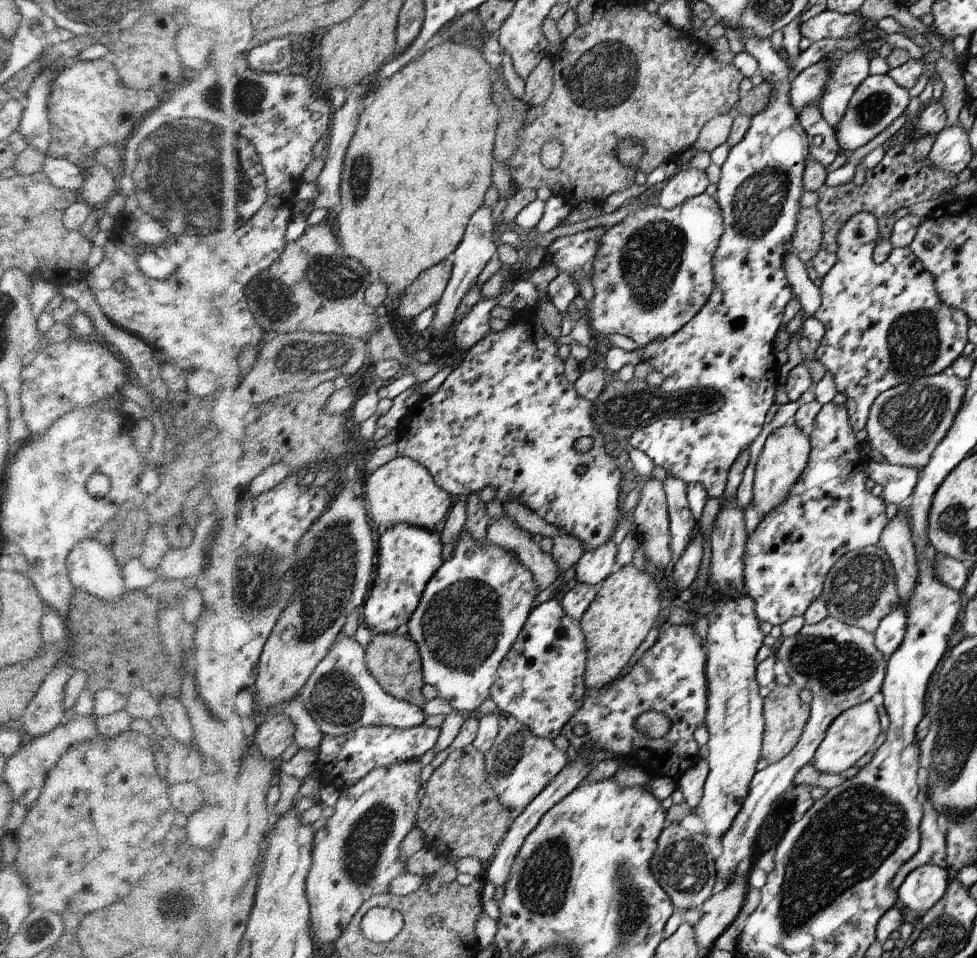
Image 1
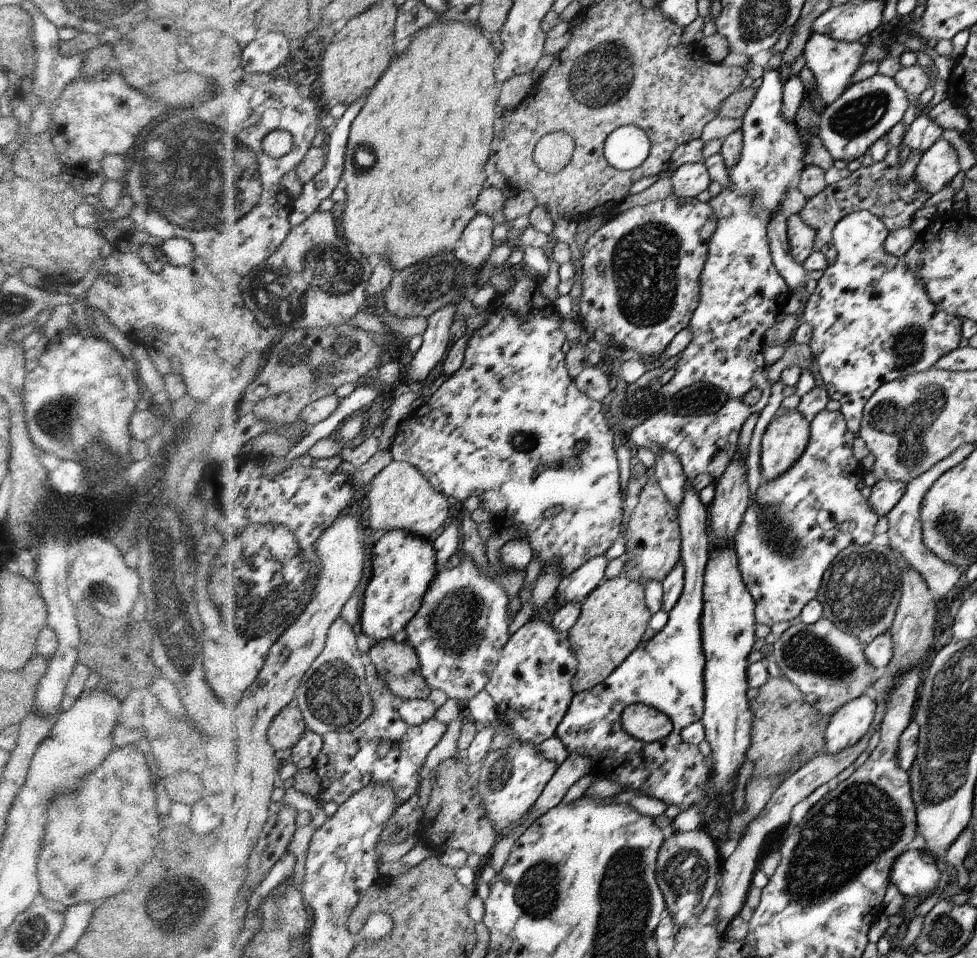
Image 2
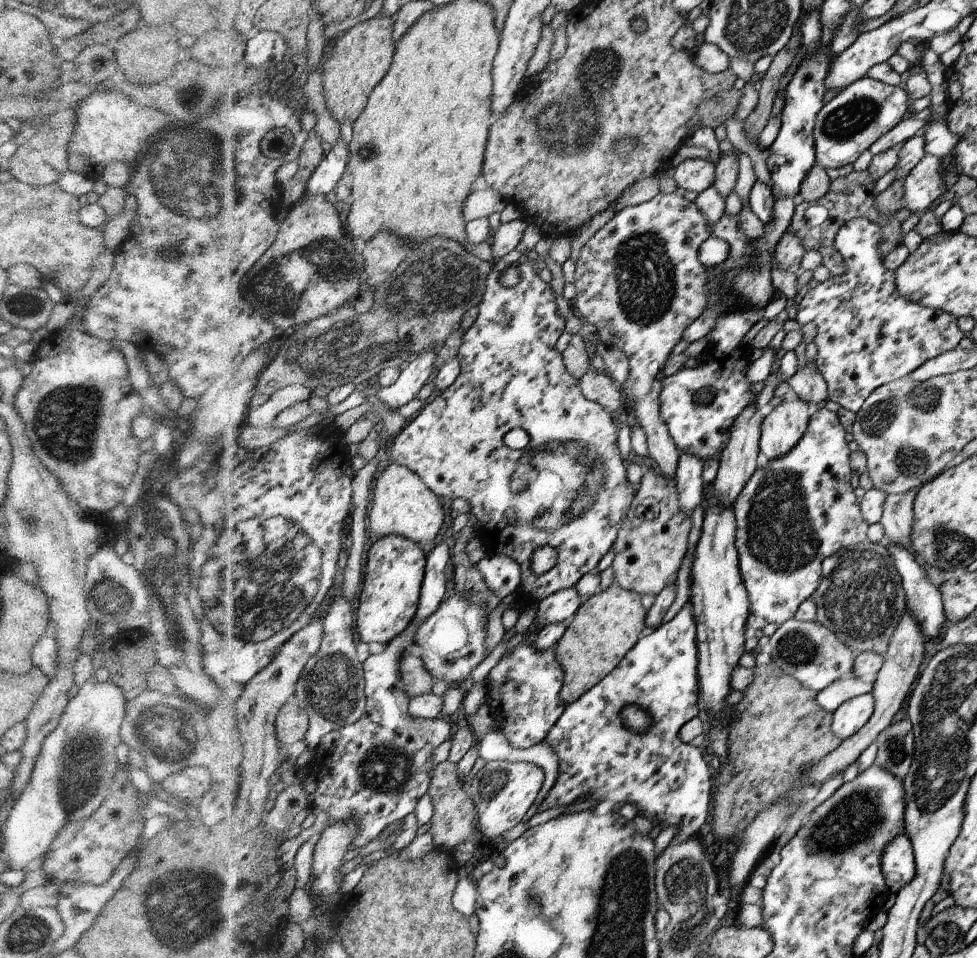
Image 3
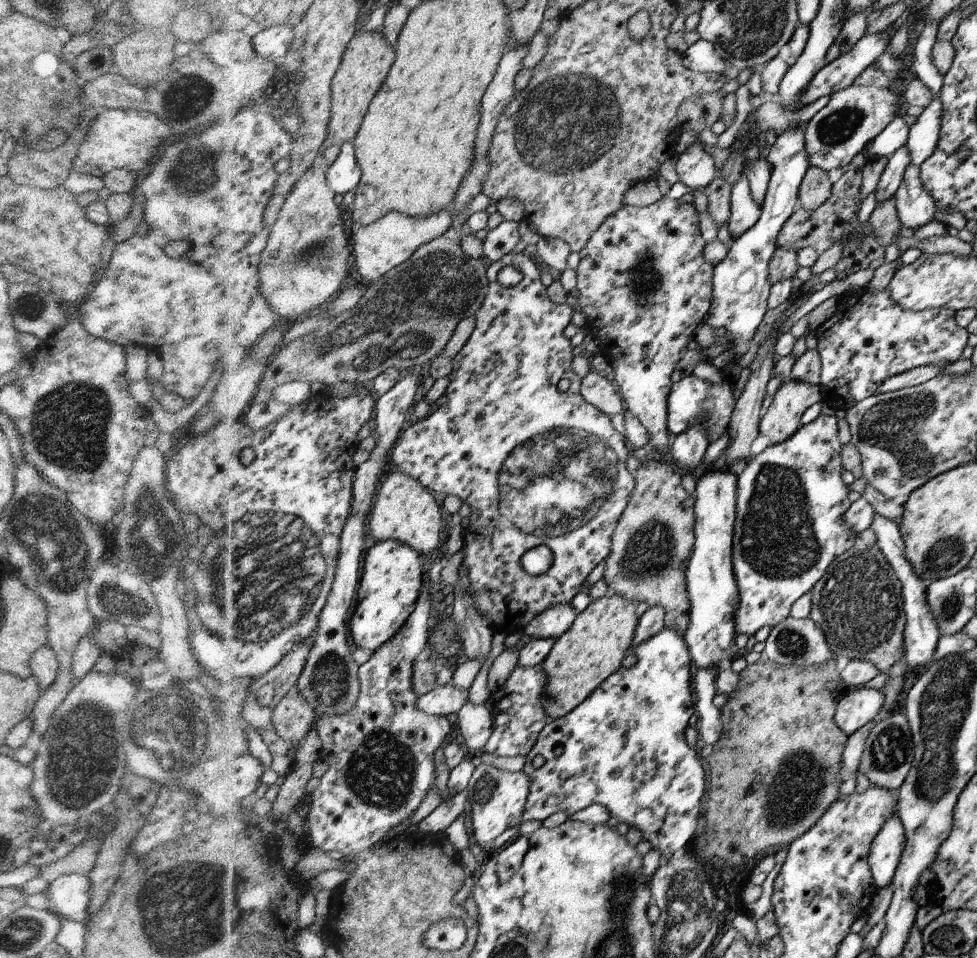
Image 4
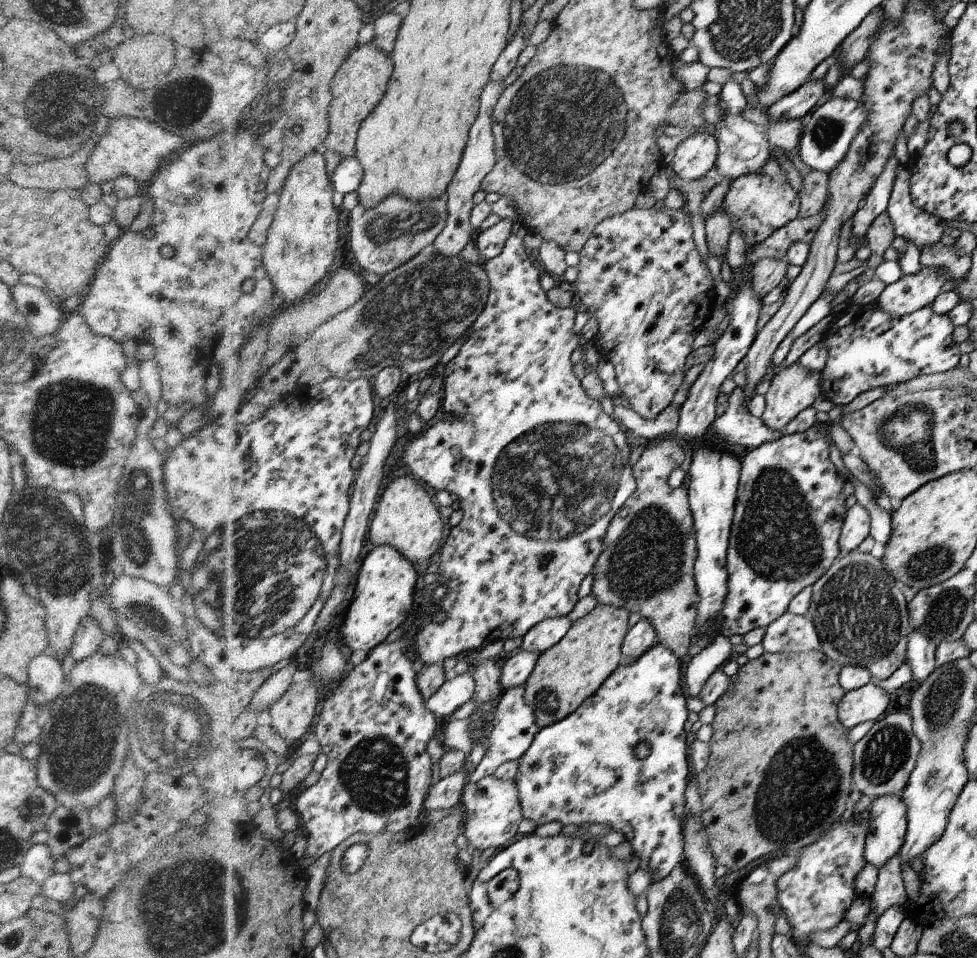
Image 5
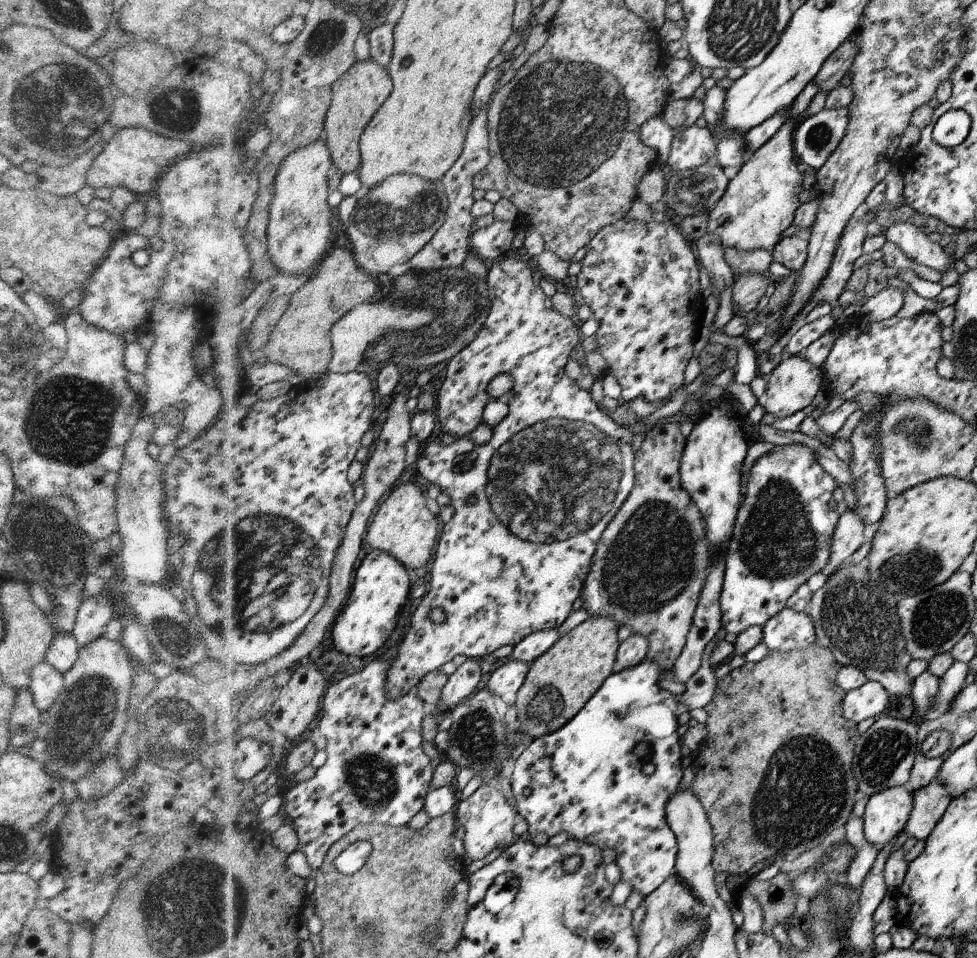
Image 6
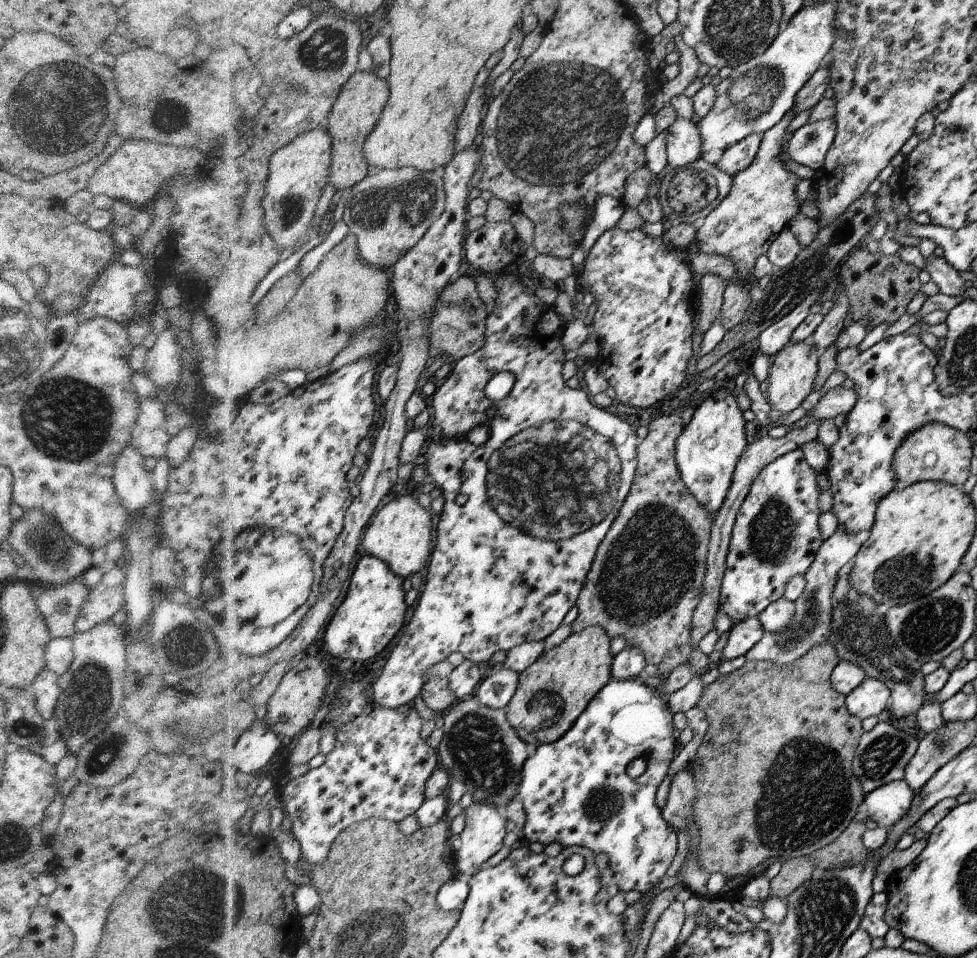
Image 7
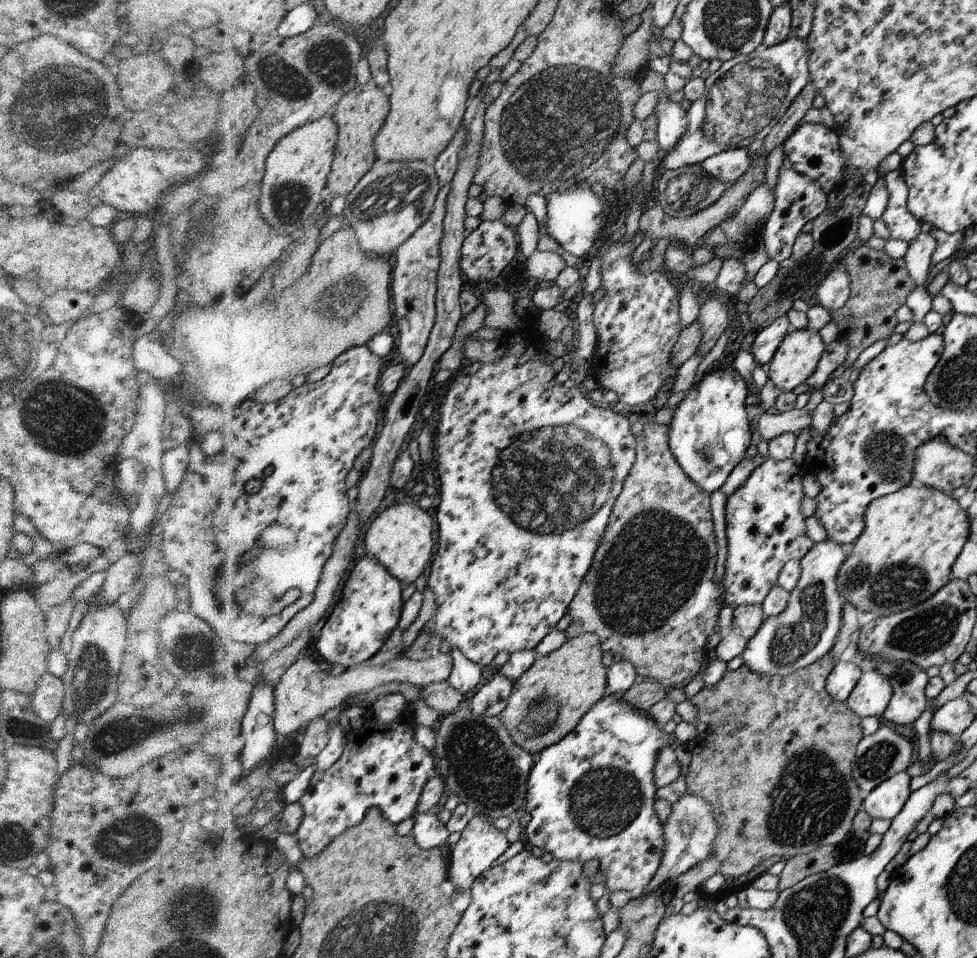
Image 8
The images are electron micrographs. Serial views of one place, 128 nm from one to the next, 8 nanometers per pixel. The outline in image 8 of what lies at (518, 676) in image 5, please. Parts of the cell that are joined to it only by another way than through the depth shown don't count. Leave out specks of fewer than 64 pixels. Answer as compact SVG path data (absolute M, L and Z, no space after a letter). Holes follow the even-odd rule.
M495 675L472 696L472 712L476 716L498 717L508 704L512 686L513 682L508 682L508 678Z

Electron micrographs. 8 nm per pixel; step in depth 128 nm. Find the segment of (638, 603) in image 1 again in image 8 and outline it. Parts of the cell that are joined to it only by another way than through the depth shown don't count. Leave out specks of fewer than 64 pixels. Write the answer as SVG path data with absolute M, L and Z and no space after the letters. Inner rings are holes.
M587 632L571 638L548 656L534 660L534 664L513 682L512 694L506 708L499 714L500 720L524 752L538 756L546 747L570 734L582 716L604 697L606 672L599 636Z

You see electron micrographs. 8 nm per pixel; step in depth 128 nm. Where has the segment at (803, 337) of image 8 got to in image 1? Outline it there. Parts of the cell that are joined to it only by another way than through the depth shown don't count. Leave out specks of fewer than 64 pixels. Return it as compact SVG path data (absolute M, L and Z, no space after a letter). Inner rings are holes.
M789 421L786 425L774 429L767 437L762 453L759 456L754 474L752 506L761 517L787 500L792 488L800 480L802 470L808 466L811 451L809 435L799 425Z

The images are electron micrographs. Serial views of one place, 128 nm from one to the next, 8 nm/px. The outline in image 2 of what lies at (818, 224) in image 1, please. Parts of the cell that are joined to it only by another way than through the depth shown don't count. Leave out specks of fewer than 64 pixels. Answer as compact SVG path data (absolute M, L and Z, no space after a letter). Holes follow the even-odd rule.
M798 213L788 215L787 237L794 262L803 264L814 251L814 231L802 218L798 218Z

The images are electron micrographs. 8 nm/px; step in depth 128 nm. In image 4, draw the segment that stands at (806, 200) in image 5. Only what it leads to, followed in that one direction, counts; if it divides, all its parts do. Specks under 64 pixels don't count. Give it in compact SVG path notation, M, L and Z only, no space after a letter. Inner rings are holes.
M810 167L802 180L798 206L814 211L831 196L831 183L828 172L817 167Z

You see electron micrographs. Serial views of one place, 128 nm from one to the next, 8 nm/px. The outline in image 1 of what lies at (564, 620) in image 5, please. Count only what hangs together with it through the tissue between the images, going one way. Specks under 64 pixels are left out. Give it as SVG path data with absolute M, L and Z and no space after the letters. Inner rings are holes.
M612 540L596 550L588 550L576 563L574 581L586 586L599 585L612 573L618 547Z

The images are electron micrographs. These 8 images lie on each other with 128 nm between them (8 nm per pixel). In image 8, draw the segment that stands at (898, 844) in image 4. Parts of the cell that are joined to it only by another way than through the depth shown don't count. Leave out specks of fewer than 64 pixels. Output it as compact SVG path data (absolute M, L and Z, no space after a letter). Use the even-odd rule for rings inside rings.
M904 770L873 788L864 800L864 808L872 819L891 821L906 806L908 796L911 796L910 776Z

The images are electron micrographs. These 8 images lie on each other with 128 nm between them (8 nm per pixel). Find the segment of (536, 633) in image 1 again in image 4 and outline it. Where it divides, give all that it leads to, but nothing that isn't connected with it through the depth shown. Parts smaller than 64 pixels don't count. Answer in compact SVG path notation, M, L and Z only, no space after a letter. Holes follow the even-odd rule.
M543 664L530 667L514 668L510 678L498 690L497 702L492 708L493 734L490 736L483 752L496 754L500 757L526 757L538 743L539 736L552 718L548 717L543 706L543 695L547 691L549 679L543 672Z

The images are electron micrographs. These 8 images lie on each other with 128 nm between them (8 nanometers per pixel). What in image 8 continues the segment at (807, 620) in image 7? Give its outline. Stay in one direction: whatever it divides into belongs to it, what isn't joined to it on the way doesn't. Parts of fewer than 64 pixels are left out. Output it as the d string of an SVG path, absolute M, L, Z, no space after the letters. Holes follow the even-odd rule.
M821 541L815 544L800 559L800 578L790 592L790 603L778 616L765 617L760 630L746 644L742 658L752 672L762 676L786 676L818 663L828 654L834 644L836 632L840 630L839 588L836 575L847 555L836 541Z

